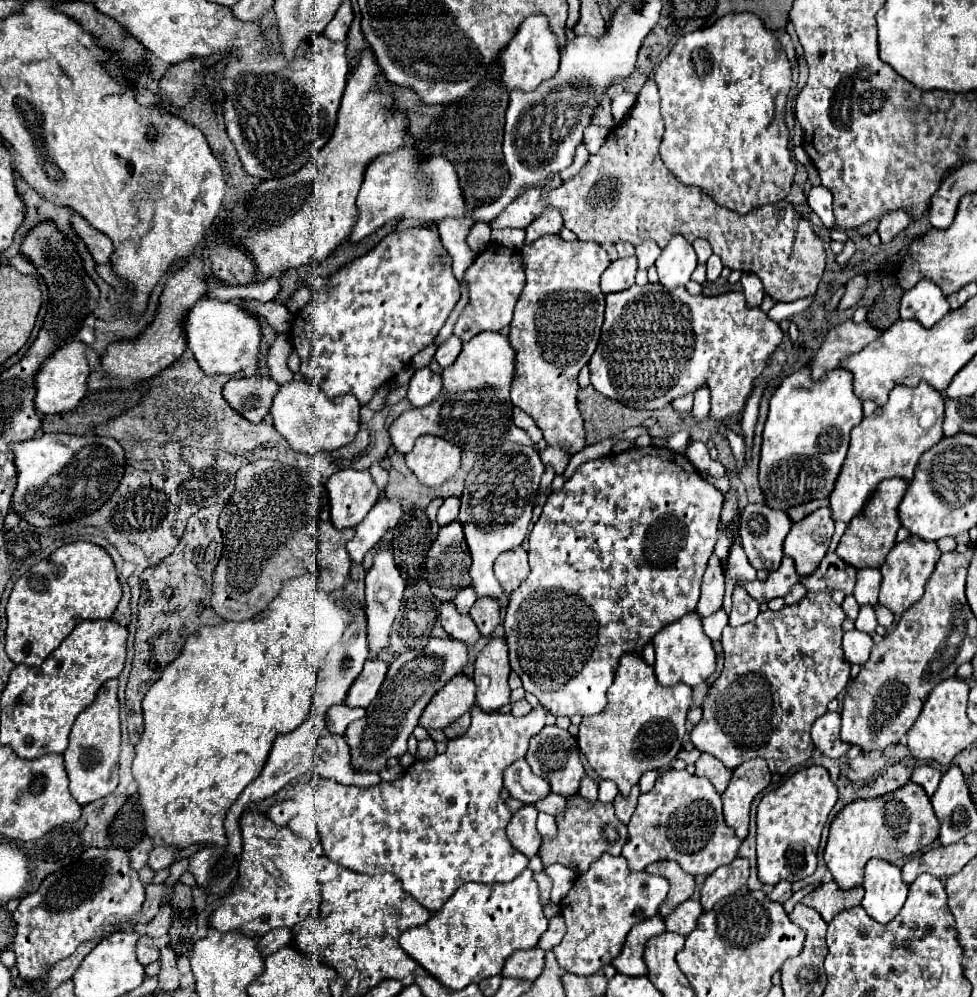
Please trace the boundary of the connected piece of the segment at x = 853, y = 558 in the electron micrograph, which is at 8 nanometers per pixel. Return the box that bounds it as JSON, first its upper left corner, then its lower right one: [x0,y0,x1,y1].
[836,479,908,569]

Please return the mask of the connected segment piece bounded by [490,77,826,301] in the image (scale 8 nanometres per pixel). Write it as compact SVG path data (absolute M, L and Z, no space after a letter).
M650 77L638 93L630 115L608 133L602 149L590 155L576 177L548 191L544 191L544 187L526 189L490 227L524 229L542 215L542 209L554 207L560 211L566 229L576 233L580 241L598 245L618 241L638 245L644 239L652 239L664 249L670 237L680 233L688 243L706 239L726 267L756 273L764 283L764 293L776 301L796 301L812 295L826 267L826 249L810 223L800 217L788 201L764 205L748 215L740 215L718 205L704 189L684 185L660 159L658 149L662 135L664 121L660 117L658 87Z

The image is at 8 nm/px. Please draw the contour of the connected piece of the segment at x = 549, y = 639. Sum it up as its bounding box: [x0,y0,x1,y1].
[504,447,724,717]

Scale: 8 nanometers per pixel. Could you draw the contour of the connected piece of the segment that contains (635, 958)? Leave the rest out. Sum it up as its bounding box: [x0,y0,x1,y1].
[612,915,666,977]

